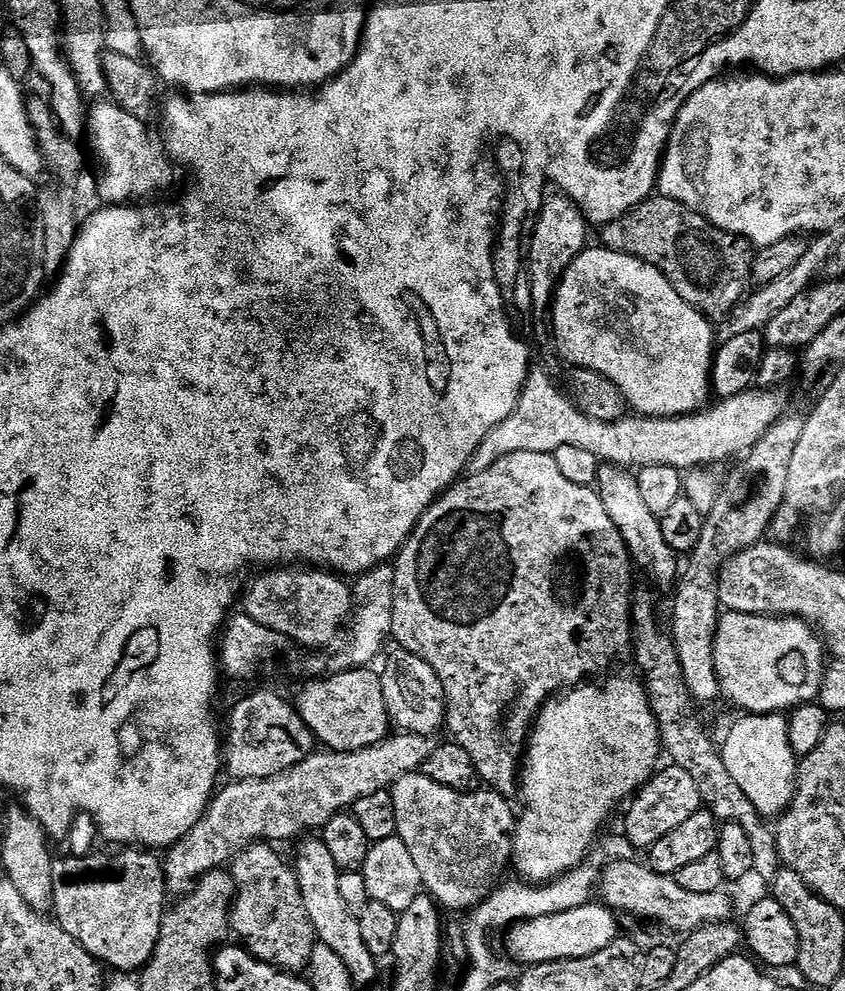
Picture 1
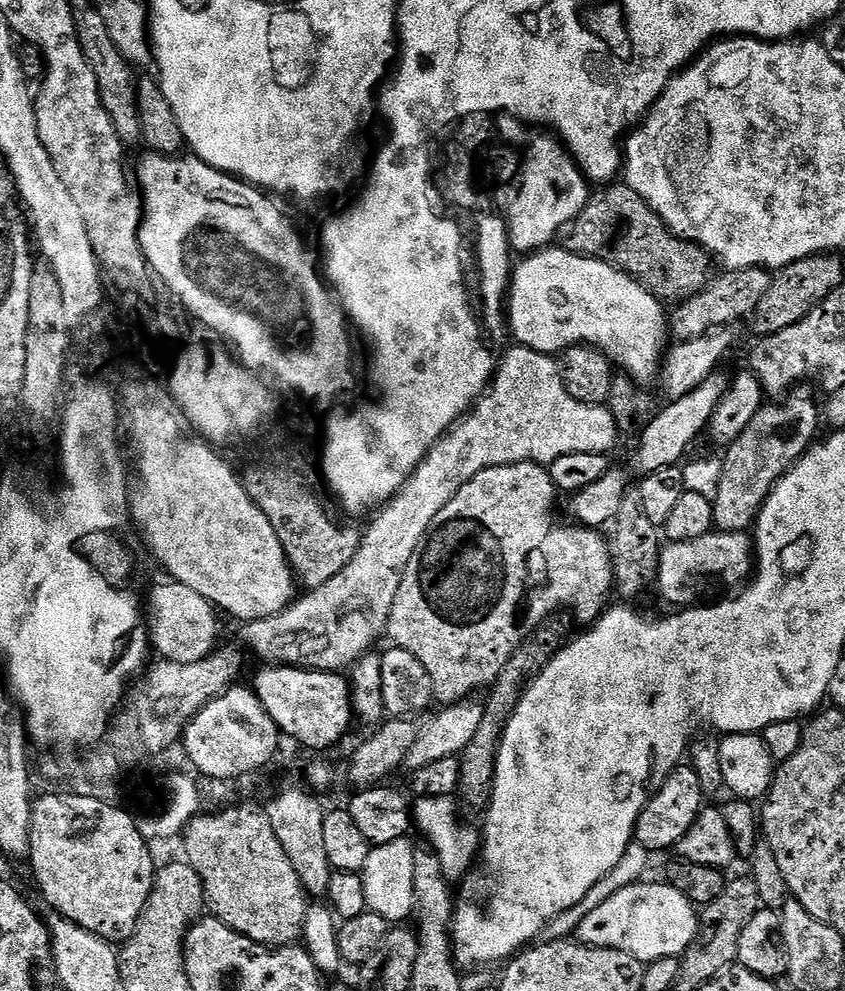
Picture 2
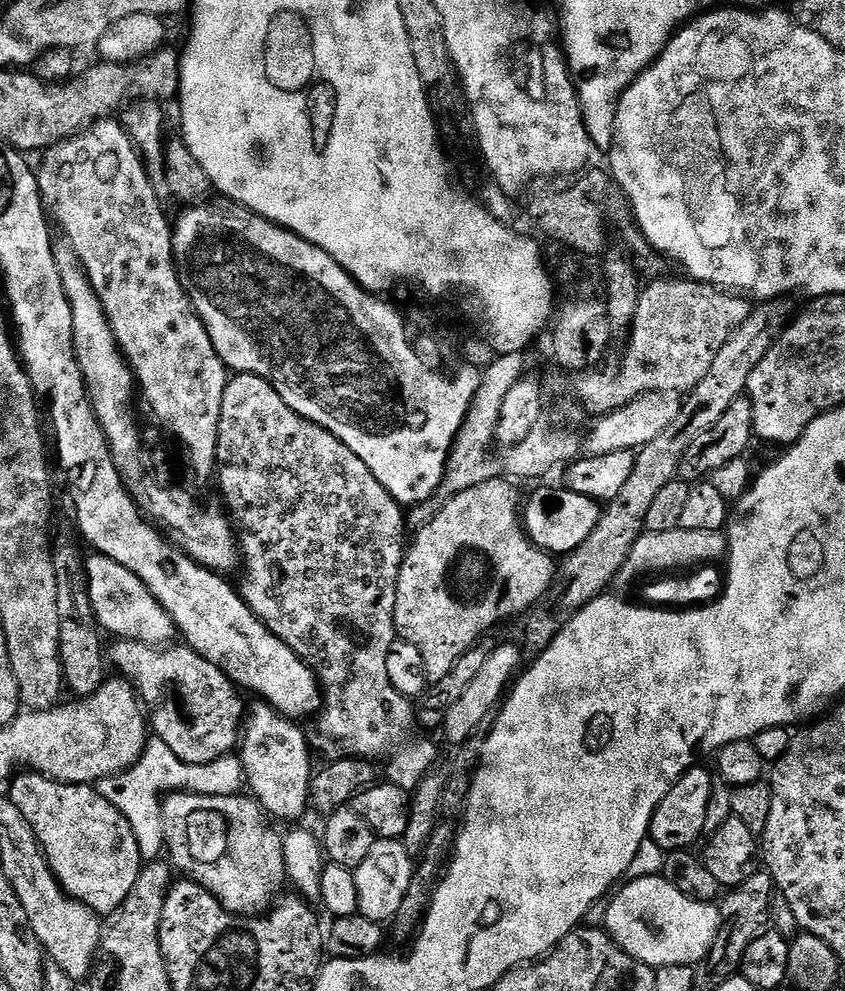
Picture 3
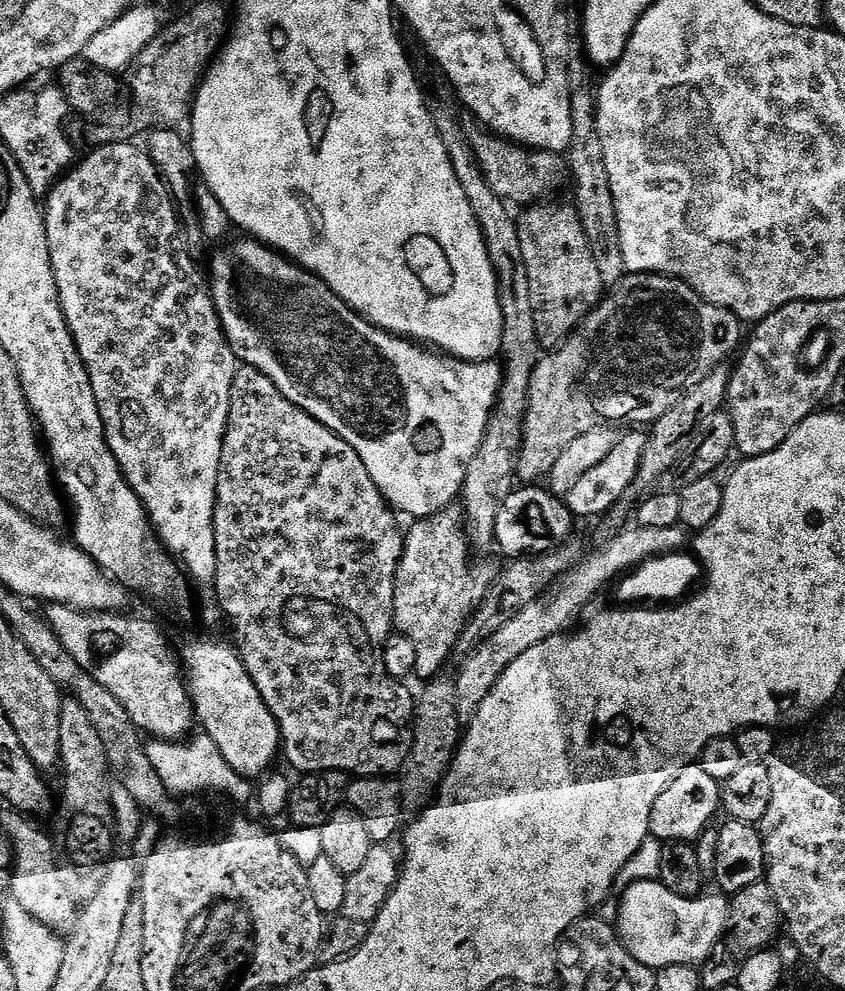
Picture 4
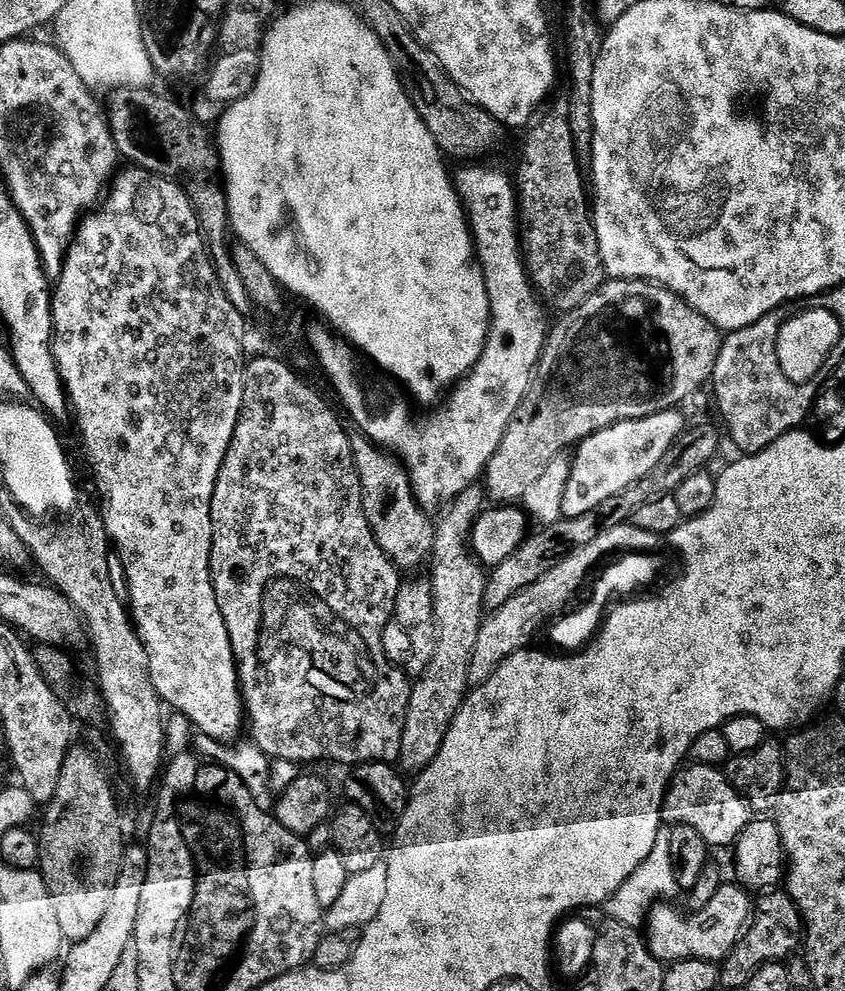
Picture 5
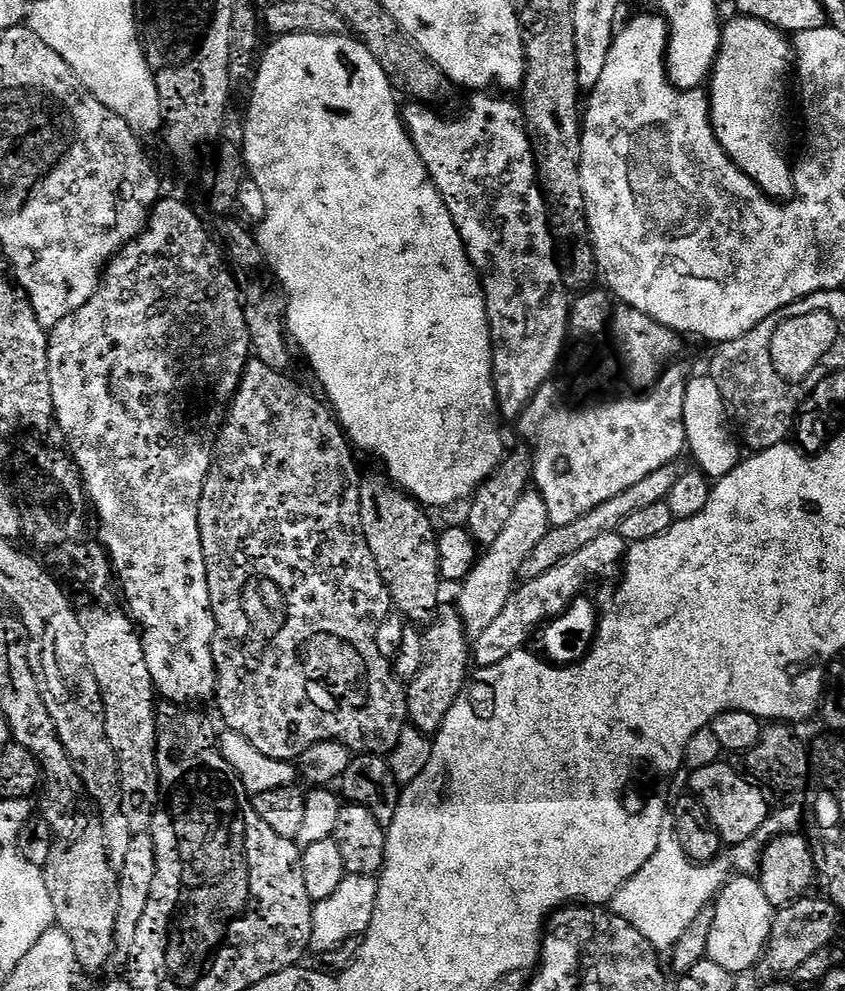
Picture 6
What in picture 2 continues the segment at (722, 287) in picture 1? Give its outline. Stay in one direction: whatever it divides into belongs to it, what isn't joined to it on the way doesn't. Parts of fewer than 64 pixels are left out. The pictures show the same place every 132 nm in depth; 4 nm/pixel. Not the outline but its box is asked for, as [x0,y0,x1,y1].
[567,182,713,302]

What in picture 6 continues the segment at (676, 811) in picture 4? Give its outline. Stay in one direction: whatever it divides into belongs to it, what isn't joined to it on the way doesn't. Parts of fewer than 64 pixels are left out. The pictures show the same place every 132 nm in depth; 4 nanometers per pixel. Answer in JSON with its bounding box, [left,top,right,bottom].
[688,762,770,846]

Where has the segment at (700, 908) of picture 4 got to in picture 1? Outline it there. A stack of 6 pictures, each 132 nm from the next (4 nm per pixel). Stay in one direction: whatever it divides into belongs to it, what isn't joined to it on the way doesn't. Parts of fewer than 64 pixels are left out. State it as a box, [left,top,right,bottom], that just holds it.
[507,902,618,966]

